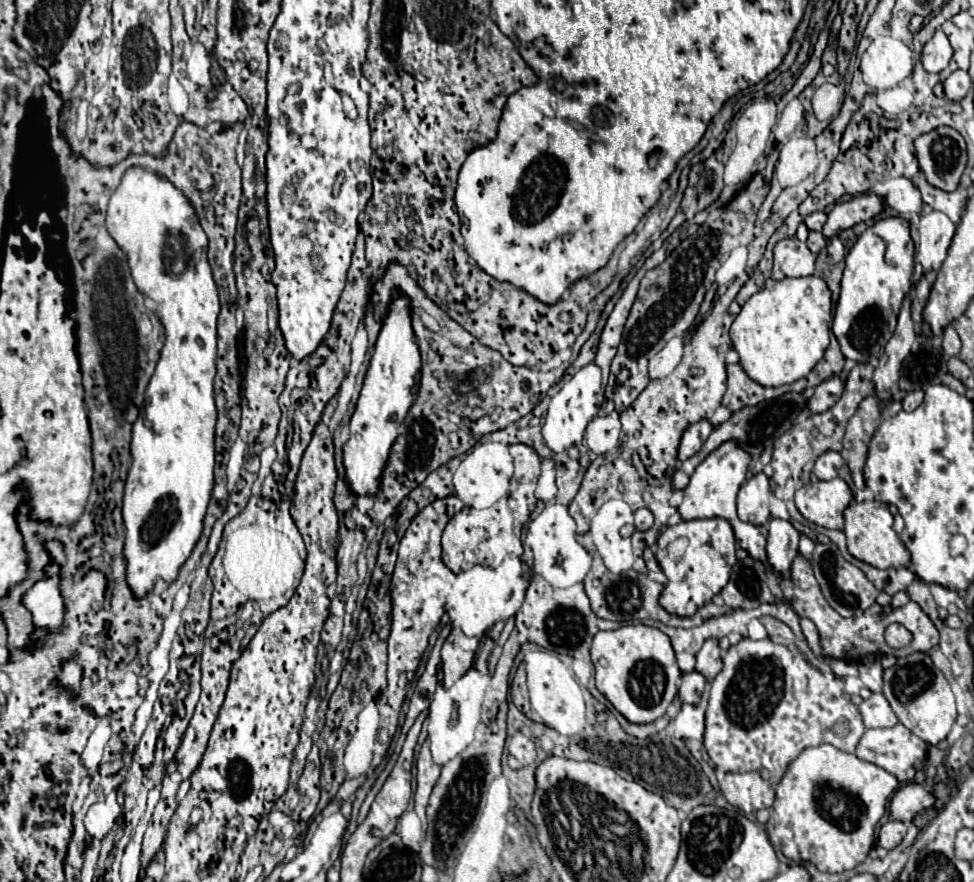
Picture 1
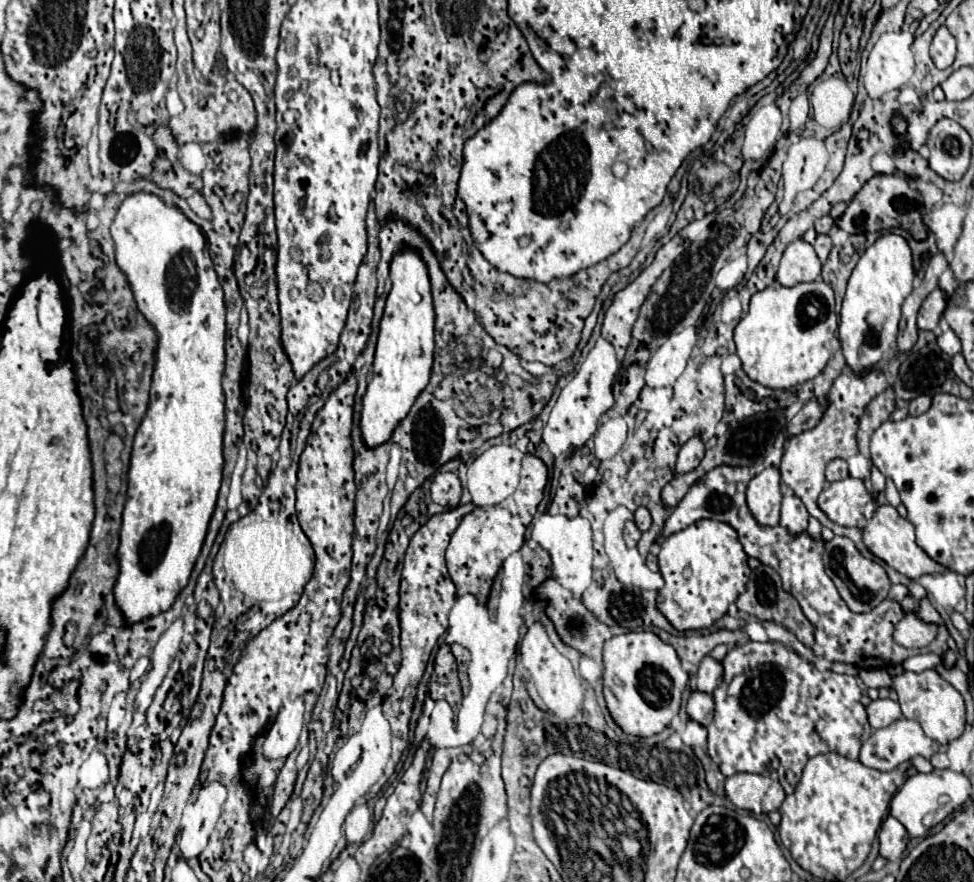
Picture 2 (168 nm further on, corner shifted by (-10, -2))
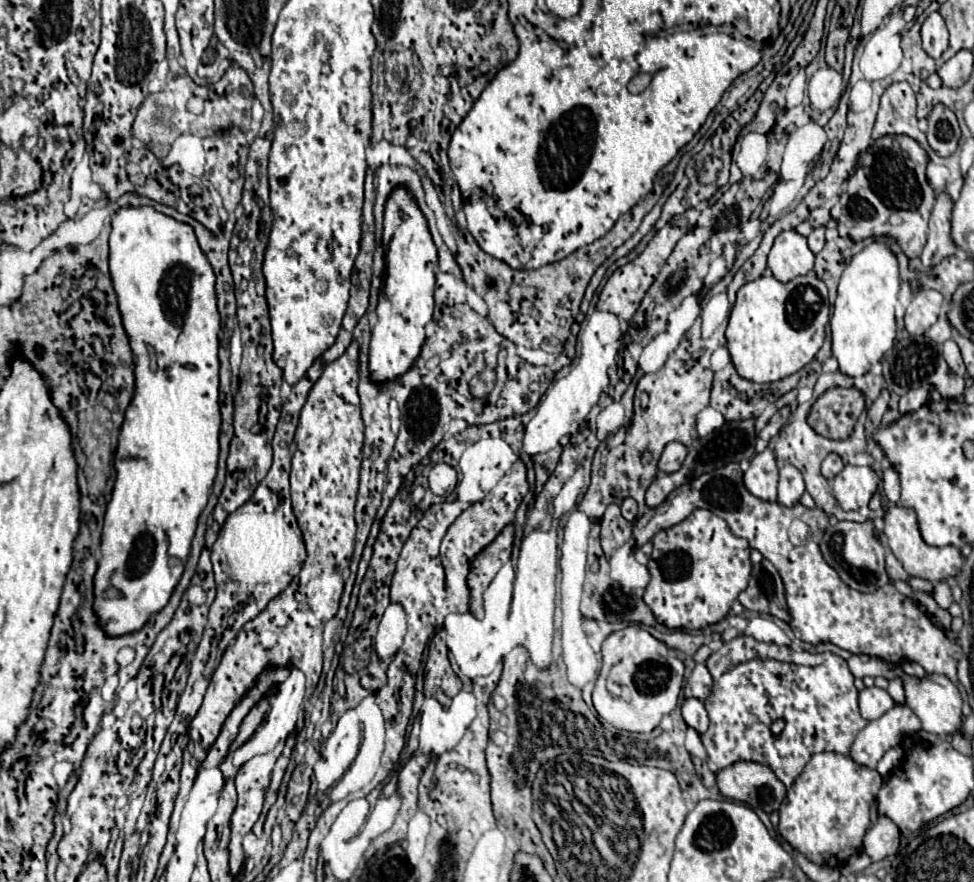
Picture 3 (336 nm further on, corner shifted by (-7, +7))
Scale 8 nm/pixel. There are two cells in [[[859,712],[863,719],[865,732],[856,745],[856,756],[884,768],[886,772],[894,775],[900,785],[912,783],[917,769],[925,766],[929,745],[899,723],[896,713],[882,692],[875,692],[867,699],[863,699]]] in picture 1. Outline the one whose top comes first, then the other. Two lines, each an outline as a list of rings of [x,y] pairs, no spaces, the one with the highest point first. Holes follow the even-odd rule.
[[[875,692],[863,699],[859,712],[865,729],[893,728],[899,723],[896,713],[882,692]]]
[[[898,723],[893,728],[865,729],[864,735],[856,745],[855,753],[858,758],[872,762],[893,774],[900,785],[906,785],[914,781],[917,769],[925,766],[928,748],[929,745],[924,740],[910,732],[902,723]]]

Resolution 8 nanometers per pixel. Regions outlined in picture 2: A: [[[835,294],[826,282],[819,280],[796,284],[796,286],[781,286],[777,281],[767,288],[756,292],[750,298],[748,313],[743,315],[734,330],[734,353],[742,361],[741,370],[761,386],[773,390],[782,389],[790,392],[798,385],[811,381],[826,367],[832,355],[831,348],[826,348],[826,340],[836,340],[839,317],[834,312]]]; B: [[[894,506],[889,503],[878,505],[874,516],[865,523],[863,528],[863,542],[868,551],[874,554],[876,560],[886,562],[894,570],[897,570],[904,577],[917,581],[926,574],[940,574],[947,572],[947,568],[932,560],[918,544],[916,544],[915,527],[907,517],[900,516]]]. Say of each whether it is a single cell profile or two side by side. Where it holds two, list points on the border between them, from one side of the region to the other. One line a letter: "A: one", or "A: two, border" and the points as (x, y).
A: one
B: one

